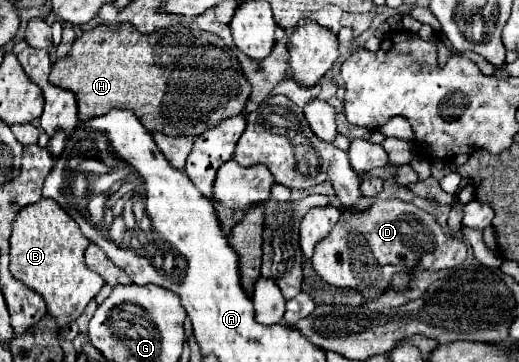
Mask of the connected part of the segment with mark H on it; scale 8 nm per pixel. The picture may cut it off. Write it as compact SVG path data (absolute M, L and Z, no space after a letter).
M131 23L97 25L85 31L69 55L53 63L49 81L75 93L79 119L121 107L131 109L149 133L161 131L171 137L197 137L211 123L243 113L251 95L237 57L217 35L193 29L145 35Z

